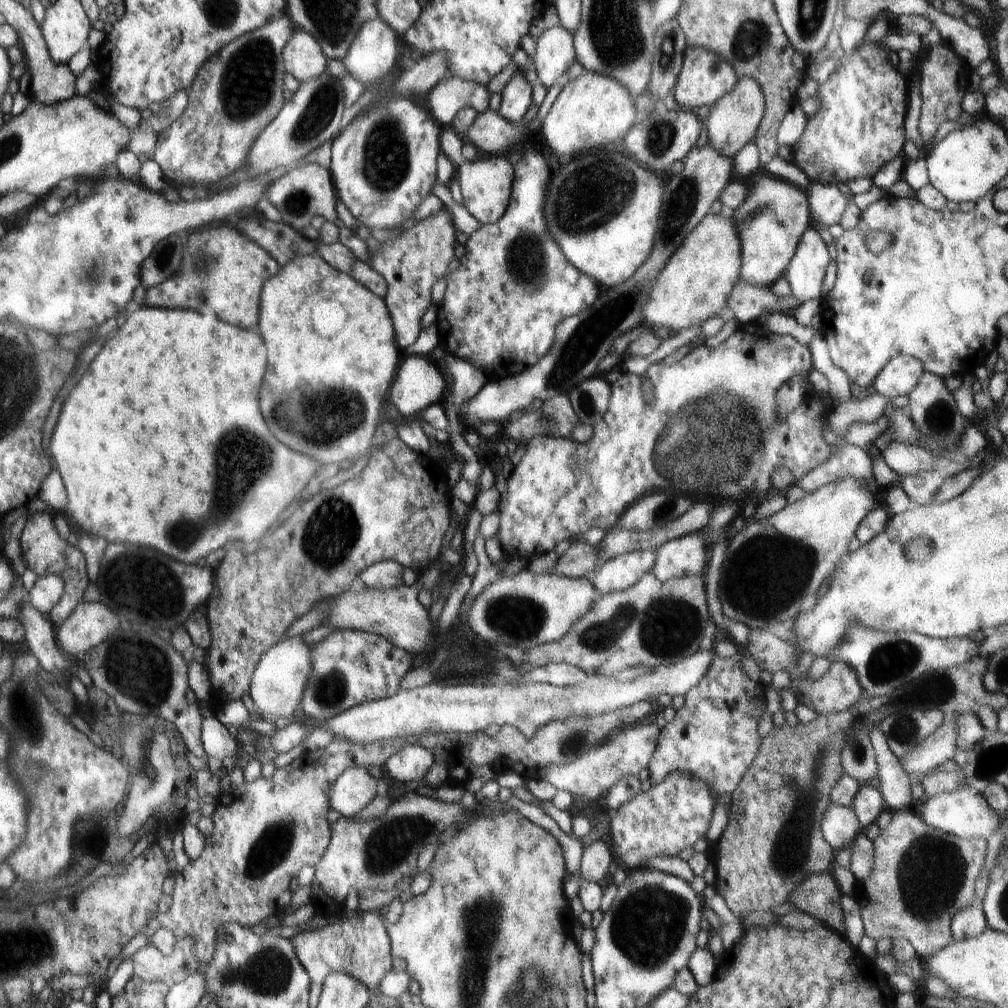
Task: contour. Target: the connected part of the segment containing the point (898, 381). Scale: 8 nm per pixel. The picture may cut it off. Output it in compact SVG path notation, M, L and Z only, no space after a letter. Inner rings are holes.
M896 354L888 364L882 368L872 386L878 394L889 400L906 396L914 390L923 372L923 364L914 356Z

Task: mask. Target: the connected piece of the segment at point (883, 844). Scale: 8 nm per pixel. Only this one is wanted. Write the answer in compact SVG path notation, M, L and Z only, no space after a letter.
M913 810L893 812L890 824L880 829L873 842L874 868L870 876L860 882L855 880L852 896L861 910L865 934L876 942L882 938L905 938L925 962L936 952L952 944L951 920L962 908L972 906L976 878L980 876L986 862L986 838L964 839L930 828Z

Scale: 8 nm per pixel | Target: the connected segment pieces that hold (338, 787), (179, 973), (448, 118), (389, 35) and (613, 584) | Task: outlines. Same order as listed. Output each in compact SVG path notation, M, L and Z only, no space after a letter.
M362 766L350 767L344 770L332 786L328 786L328 804L330 809L336 810L342 817L354 817L360 812L368 803L376 798L376 784L377 780L368 773L367 768Z
M194 936L177 941L170 956L164 956L152 943L132 955L134 975L148 982L176 984L198 971L198 956L194 956Z
M454 75L444 81L440 81L432 90L429 90L427 96L425 96L425 103L431 111L432 117L442 127L450 126L452 120L454 120L455 114L464 106L472 106L476 110L477 114L480 112L486 112L489 109L491 92L487 87L476 82L462 80L458 76Z
M380 17L366 20L341 62L363 85L383 82L398 60L397 37Z
M655 550L632 551L607 560L591 582L601 595L620 592L636 584L656 564Z

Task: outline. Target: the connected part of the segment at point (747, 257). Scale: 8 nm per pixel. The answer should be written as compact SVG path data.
M759 174L748 186L748 198L731 213L740 240L740 279L754 286L770 287L784 276L806 229L813 223L805 190L774 174Z

